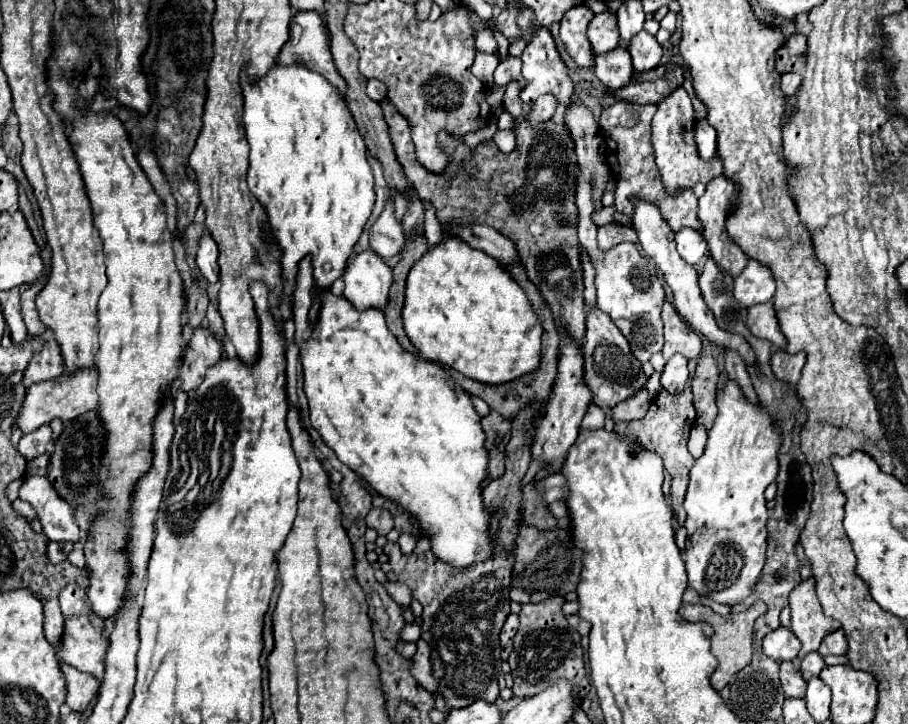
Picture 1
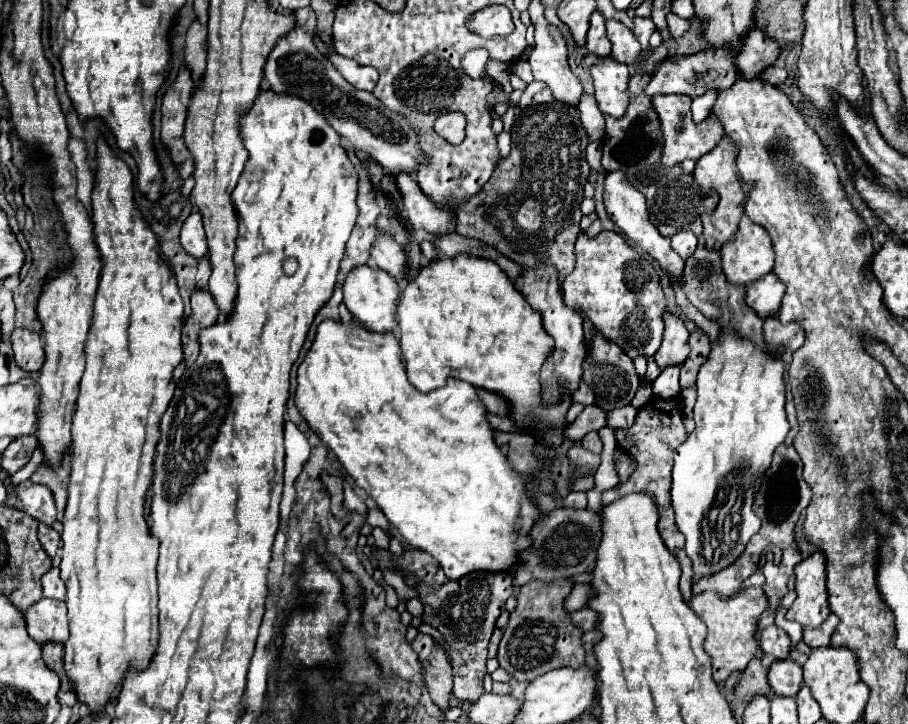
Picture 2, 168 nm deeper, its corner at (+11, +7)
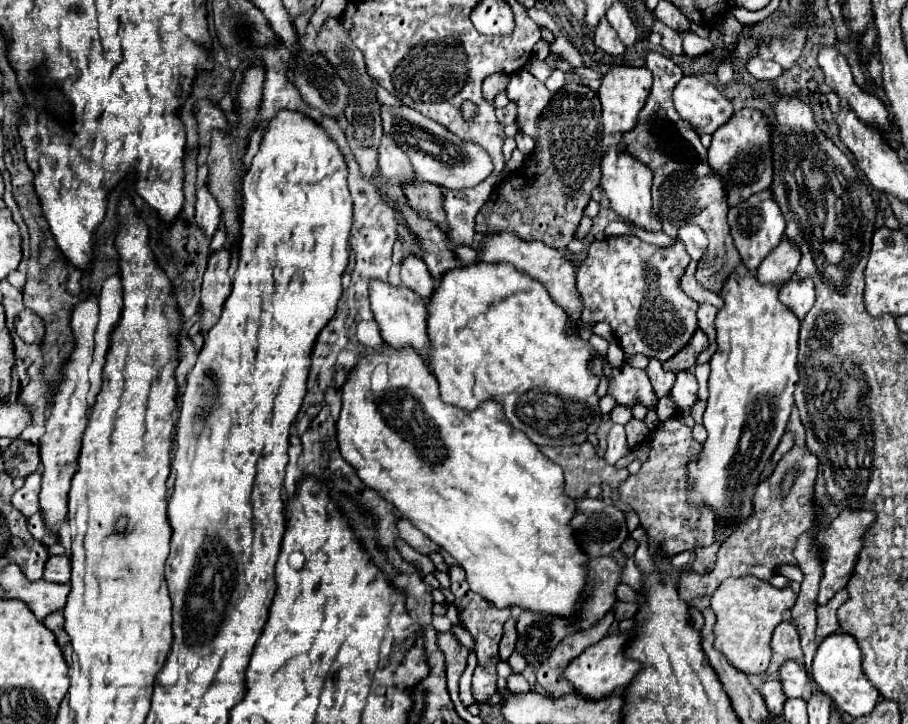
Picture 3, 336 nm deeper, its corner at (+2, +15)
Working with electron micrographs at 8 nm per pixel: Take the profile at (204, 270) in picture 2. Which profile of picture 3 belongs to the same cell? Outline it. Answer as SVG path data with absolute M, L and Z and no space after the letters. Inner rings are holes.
M224 224L214 232L214 236L212 236L212 242L210 242L210 252L214 254L214 252L218 252L218 250L222 250L224 248L224 242L226 242L226 230L224 230Z

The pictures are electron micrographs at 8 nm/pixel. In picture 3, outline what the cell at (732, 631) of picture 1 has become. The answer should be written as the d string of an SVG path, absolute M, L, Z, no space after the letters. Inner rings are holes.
M754 576L726 578L712 594L712 610L716 614L714 648L726 656L734 668L744 674L762 674L772 658L770 636L782 622L782 614L796 602L796 594L790 588L774 588L770 582L760 582Z

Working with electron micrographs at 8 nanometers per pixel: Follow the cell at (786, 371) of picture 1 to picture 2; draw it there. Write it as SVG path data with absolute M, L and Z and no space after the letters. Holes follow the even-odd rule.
M771 314L765 318L763 338L771 348L781 348L785 352L793 352L803 344L805 332L803 332L801 324L781 324L777 320L777 314Z

